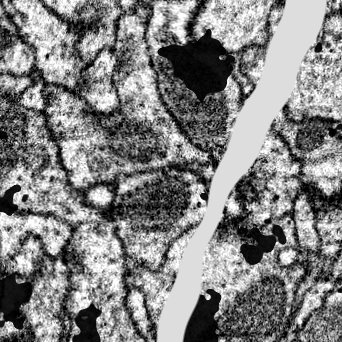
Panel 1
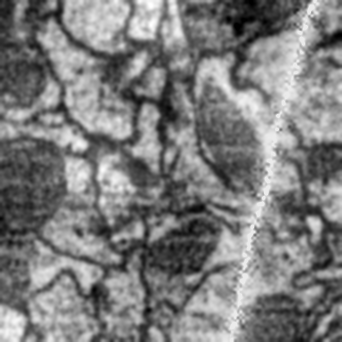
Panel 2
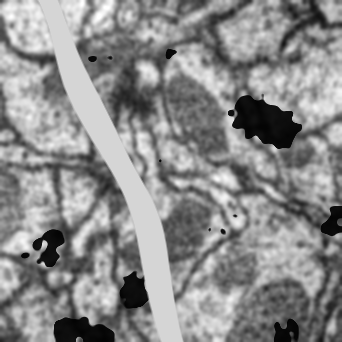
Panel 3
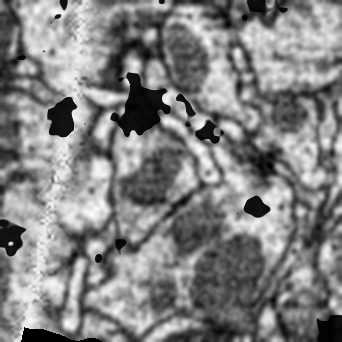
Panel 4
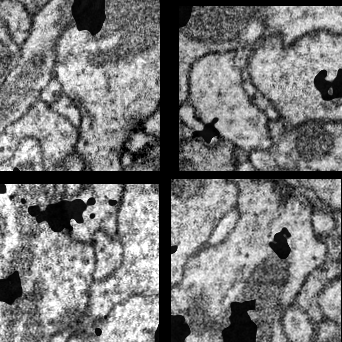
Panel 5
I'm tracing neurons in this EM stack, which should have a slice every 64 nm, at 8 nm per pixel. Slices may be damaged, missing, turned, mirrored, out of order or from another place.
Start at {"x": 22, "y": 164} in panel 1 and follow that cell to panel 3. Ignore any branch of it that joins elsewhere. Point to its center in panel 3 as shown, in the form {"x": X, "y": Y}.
{"x": 2, "y": 209}

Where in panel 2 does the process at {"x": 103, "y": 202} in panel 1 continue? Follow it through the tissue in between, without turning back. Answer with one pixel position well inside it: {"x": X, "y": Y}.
{"x": 129, "y": 231}

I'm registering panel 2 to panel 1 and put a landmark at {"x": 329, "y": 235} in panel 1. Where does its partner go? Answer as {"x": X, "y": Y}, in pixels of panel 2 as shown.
{"x": 340, "y": 262}

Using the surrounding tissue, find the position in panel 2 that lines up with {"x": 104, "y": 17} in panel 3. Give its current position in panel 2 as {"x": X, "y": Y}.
{"x": 146, "y": 22}

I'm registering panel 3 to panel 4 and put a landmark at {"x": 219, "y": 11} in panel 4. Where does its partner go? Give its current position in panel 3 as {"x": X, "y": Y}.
{"x": 222, "y": 58}

